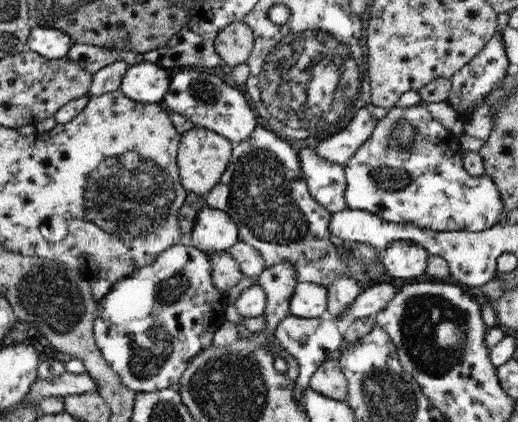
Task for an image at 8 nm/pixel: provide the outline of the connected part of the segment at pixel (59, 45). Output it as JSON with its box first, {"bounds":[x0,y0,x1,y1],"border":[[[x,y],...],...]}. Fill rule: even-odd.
{"bounds":[28,26,73,60],"border":[[[34,26],[28,38],[31,51],[48,57],[49,60],[68,58],[73,40],[68,33],[49,27]]]}

